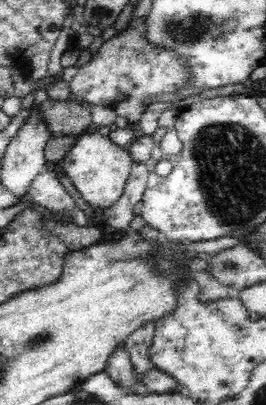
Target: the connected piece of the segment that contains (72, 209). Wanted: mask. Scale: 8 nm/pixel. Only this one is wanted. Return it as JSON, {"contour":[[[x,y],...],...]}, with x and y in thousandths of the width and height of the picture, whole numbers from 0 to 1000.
{"contour":[[[169,422],[120,447],[105,479],[120,496],[188,523],[263,523],[271,548],[293,558],[331,558],[335,543],[233,459],[214,422]]]}

